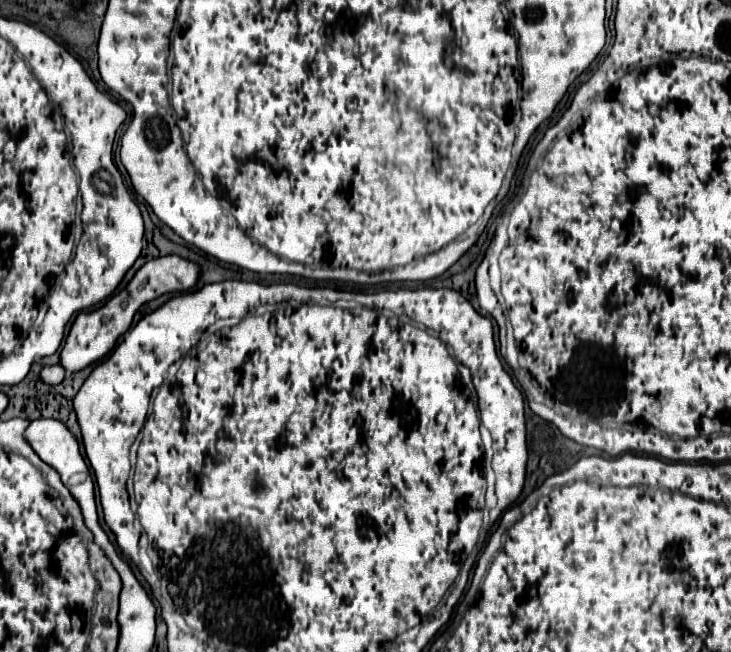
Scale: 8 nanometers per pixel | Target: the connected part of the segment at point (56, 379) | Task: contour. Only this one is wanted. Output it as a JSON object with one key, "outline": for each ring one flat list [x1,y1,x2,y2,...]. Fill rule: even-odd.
{"outline":[[43,366,41,370,41,380,45,384,59,384,65,376,65,370,61,366]]}

